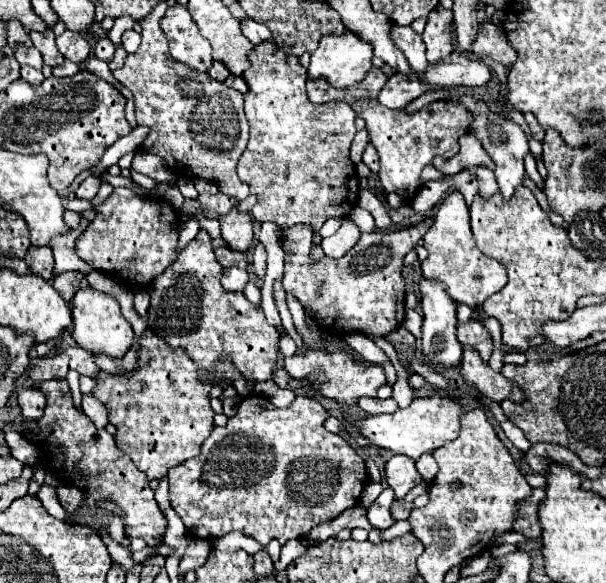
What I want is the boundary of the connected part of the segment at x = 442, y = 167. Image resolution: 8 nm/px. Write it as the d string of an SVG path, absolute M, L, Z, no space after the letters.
M469 132L469 134L461 136L461 150L459 150L457 156L453 156L449 160L435 158L433 166L445 176L453 176L453 174L457 174L465 168L471 168L471 166L487 166L487 168L493 170L493 160L485 152L483 144Z

